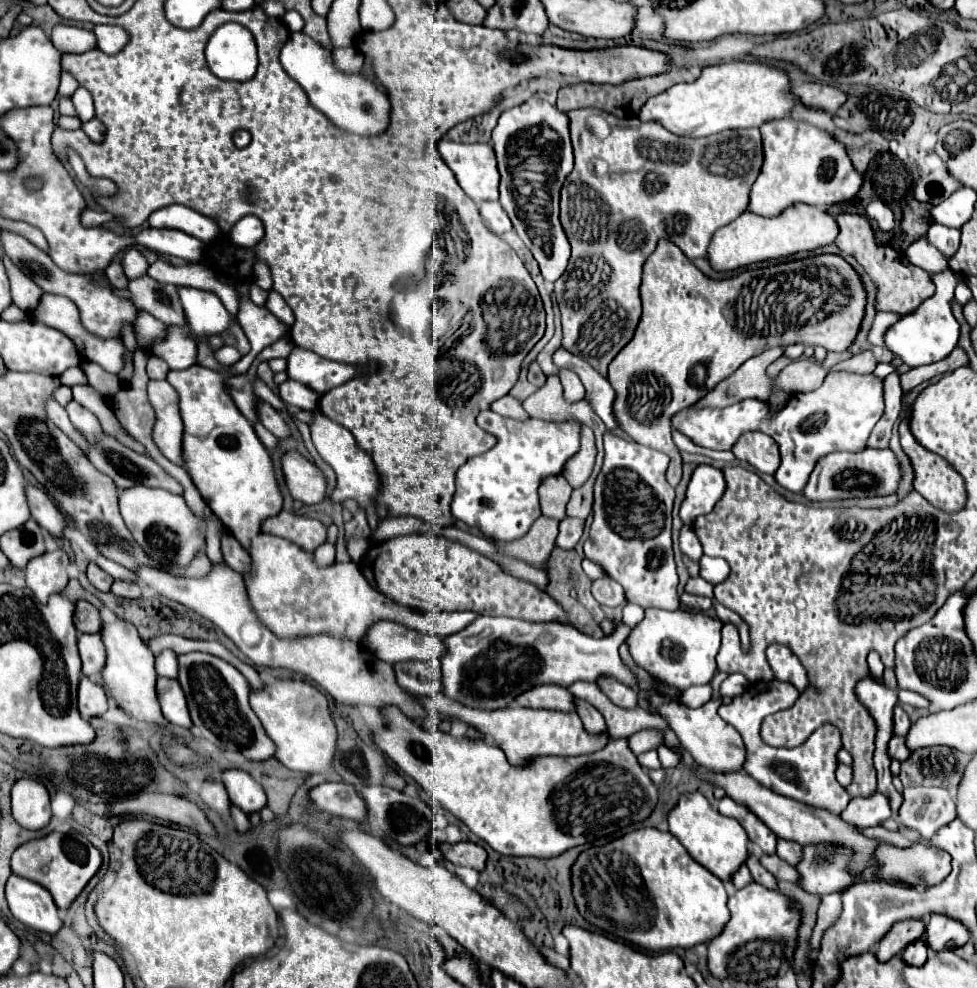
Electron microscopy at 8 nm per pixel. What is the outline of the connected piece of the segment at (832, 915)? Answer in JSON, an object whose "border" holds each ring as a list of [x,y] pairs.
{"border":[[[831,893],[831,895],[821,897],[821,905],[817,911],[817,925],[815,925],[811,939],[809,939],[809,947],[813,949],[813,961],[817,959],[819,941],[823,937],[823,931],[835,923],[839,913],[841,913],[841,893]]]}

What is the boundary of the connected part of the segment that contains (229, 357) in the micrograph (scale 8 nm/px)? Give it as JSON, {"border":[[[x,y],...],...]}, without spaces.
{"border":[[[225,345],[225,347],[221,347],[221,349],[215,351],[215,359],[221,365],[233,365],[233,363],[237,363],[241,359],[241,355],[239,355],[239,351],[235,347],[227,347]]]}

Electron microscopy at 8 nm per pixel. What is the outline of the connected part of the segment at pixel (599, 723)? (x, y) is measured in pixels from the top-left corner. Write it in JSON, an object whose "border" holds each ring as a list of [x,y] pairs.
{"border":[[[577,699],[575,711],[577,711],[577,715],[581,717],[581,721],[583,721],[583,725],[585,725],[585,729],[587,729],[589,733],[603,733],[603,731],[607,731],[607,725],[605,725],[603,715],[601,715],[593,705],[589,705],[587,701]]]}

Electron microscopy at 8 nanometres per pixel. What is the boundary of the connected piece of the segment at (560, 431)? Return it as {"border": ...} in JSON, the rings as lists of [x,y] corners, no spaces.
{"border":[[[491,409],[477,415],[477,425],[497,437],[497,445],[477,457],[471,457],[457,471],[457,491],[451,501],[451,513],[467,525],[479,525],[485,537],[499,541],[513,541],[523,537],[535,519],[541,515],[537,489],[549,475],[559,475],[569,457],[573,457],[581,443],[581,423],[561,421],[551,423],[529,417],[517,421],[503,417]]]}

